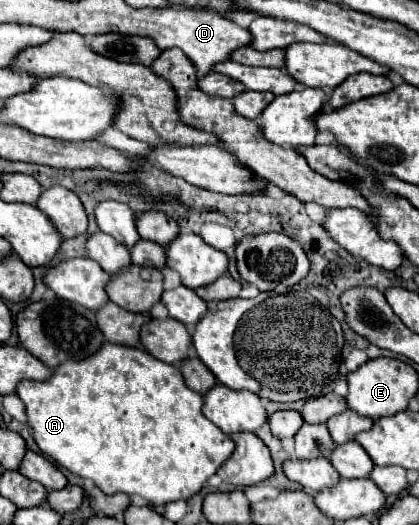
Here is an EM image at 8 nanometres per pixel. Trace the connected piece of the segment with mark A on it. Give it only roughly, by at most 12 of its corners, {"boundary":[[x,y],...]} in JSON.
{"boundary":[[105,343],[19,381],[43,455],[189,499],[235,449],[179,369]]}

